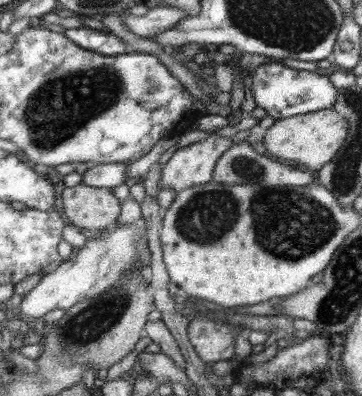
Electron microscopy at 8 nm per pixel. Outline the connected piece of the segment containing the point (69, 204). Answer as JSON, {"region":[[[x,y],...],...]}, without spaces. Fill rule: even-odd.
{"region":[[[82,182],[61,192],[63,212],[71,225],[91,231],[107,229],[121,212],[111,188],[93,188]]]}

